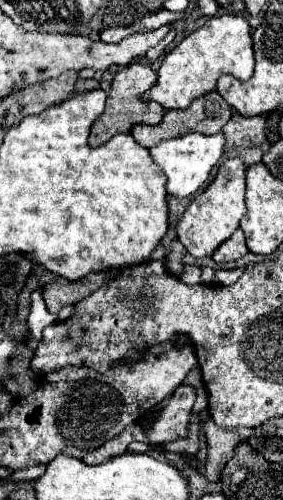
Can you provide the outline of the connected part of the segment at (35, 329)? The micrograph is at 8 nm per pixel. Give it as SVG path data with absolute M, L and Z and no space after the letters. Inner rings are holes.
M35 290L30 297L30 313L27 322L29 322L29 332L33 340L29 342L29 348L35 348L41 340L41 332L45 326L49 326L57 321L57 315L52 315L46 308L46 304L40 290Z

